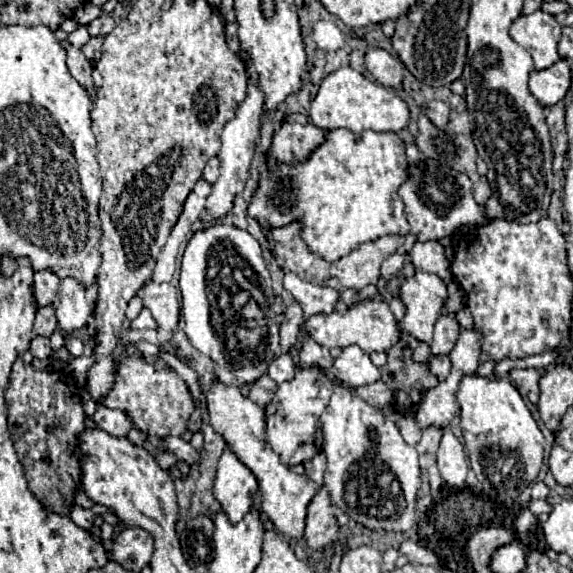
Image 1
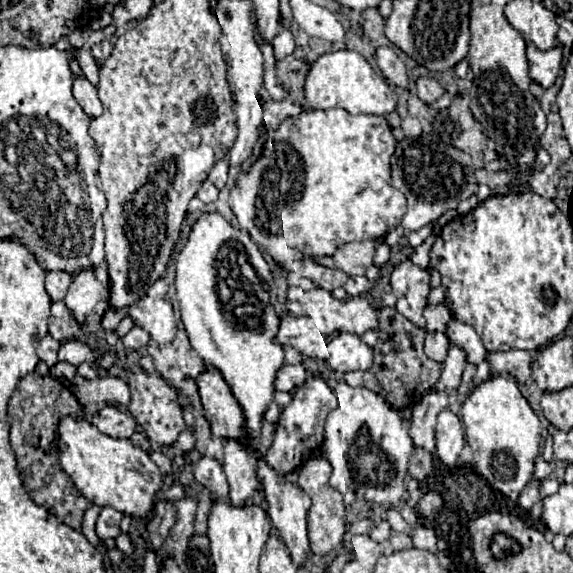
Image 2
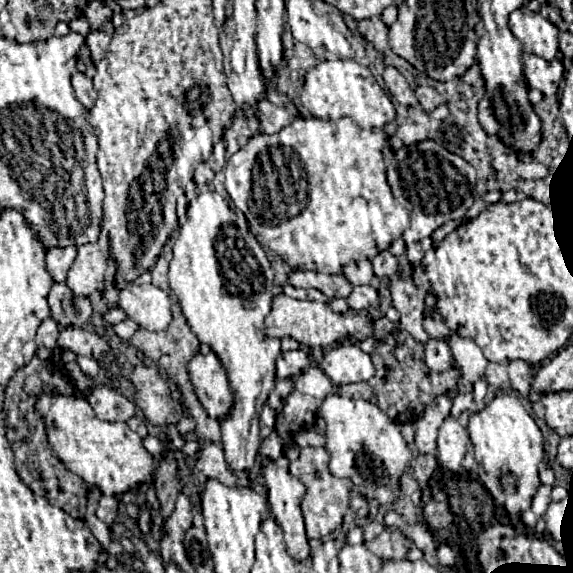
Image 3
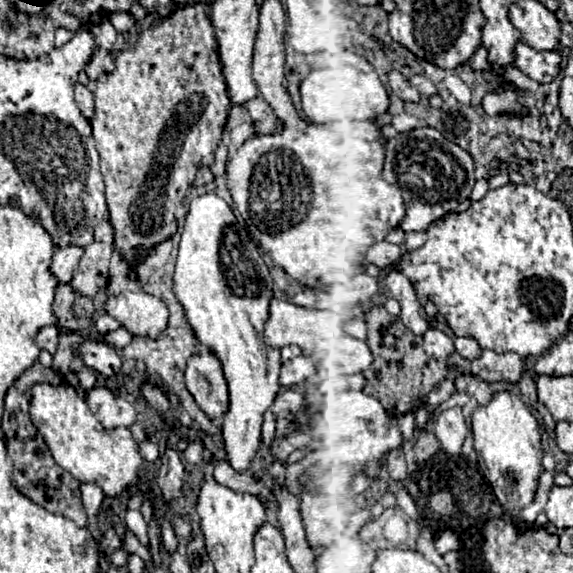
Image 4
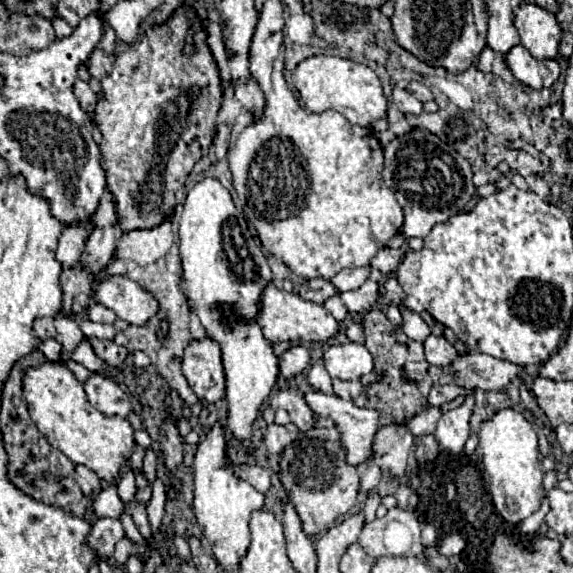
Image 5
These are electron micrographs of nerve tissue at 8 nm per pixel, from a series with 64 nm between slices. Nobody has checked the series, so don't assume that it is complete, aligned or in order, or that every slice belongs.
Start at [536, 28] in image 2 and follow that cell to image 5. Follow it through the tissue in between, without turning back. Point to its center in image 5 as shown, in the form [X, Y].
[539, 30]

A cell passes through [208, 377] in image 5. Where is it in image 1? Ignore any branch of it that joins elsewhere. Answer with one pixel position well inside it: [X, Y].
[285, 496]

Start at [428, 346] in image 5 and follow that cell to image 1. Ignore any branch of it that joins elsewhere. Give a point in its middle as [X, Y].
[441, 365]

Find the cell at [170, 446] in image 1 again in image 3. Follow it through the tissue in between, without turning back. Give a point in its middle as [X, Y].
[211, 463]

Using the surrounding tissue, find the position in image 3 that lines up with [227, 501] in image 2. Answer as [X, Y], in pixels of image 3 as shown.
[224, 489]

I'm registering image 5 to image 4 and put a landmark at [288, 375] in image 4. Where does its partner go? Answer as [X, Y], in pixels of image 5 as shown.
[287, 367]

